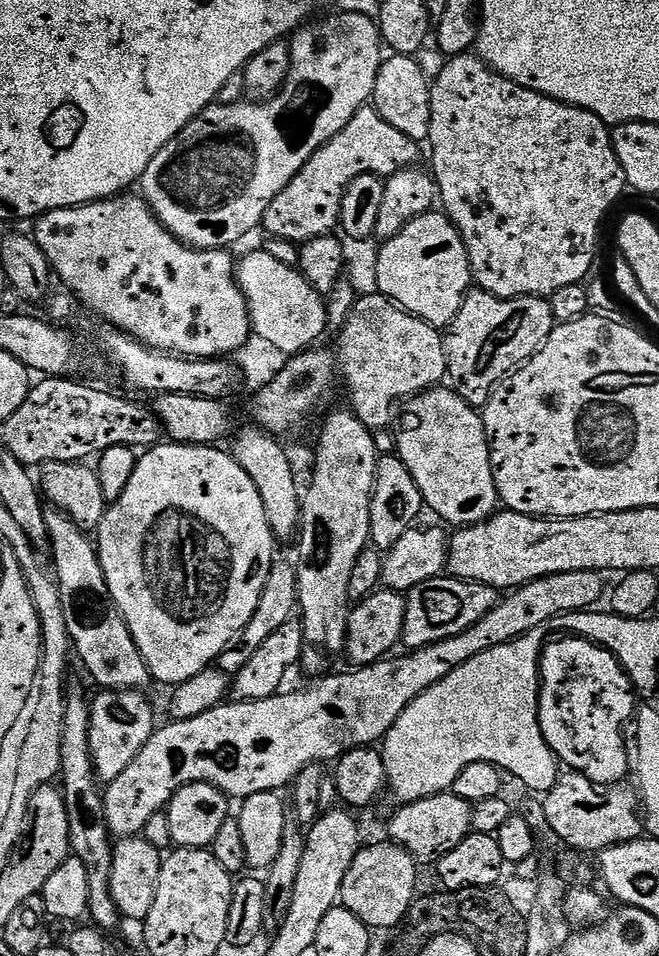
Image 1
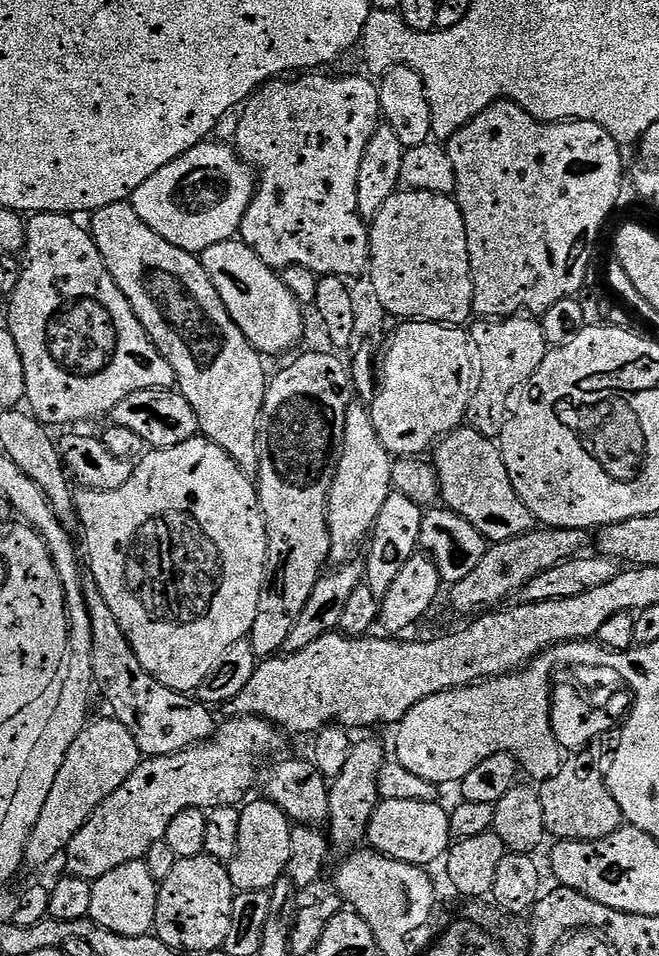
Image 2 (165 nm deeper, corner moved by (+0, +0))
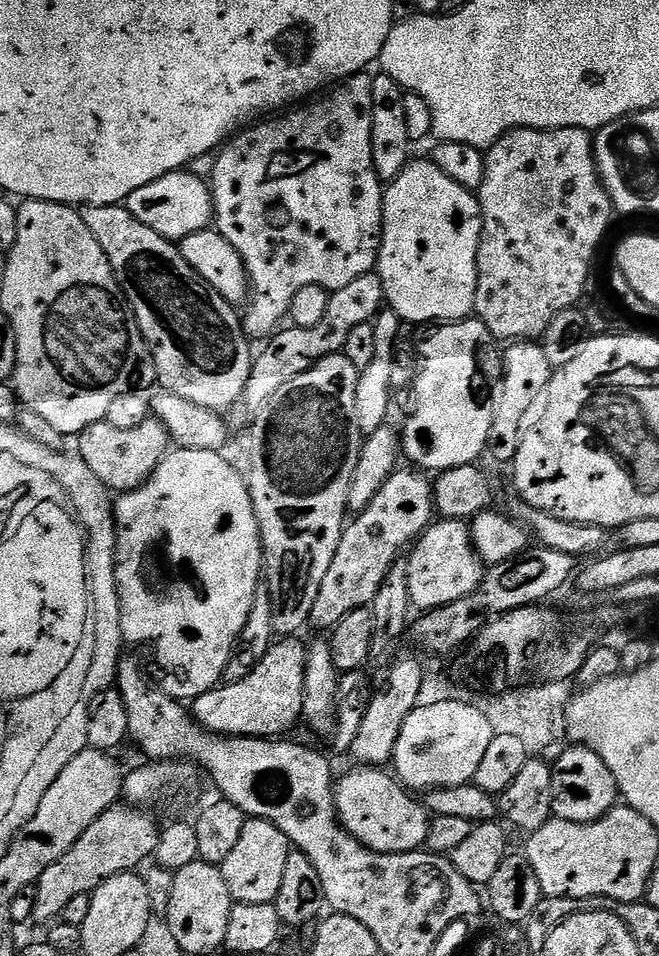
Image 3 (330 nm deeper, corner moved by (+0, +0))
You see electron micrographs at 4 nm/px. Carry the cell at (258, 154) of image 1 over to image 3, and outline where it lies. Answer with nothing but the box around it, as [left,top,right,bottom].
[126,170,213,242]

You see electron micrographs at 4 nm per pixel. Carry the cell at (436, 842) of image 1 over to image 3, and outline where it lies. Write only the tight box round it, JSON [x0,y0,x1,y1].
[335,767,430,852]

